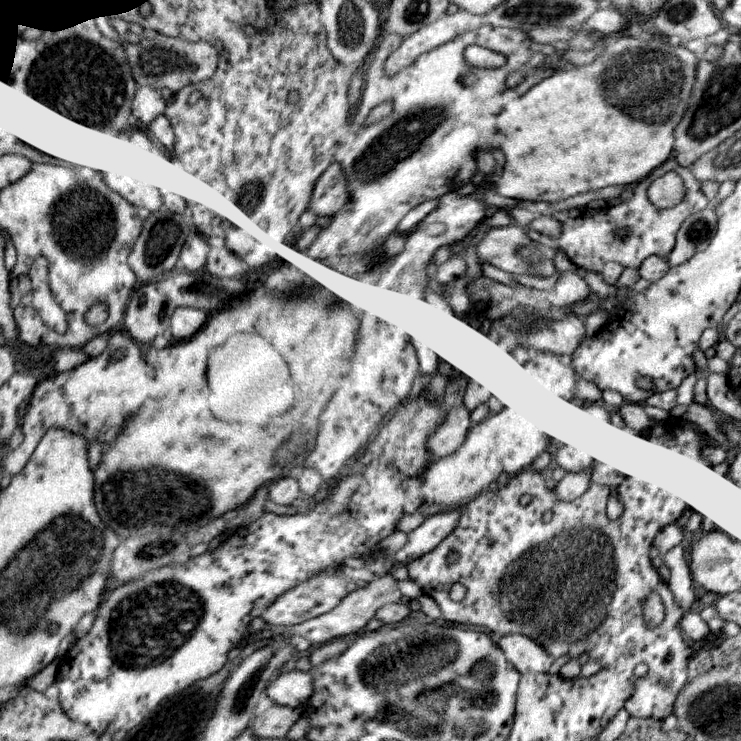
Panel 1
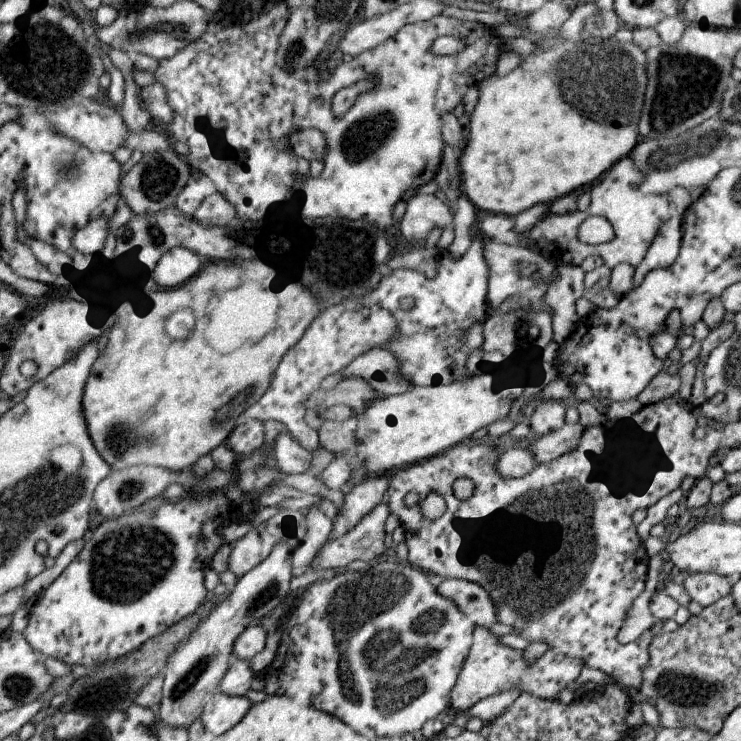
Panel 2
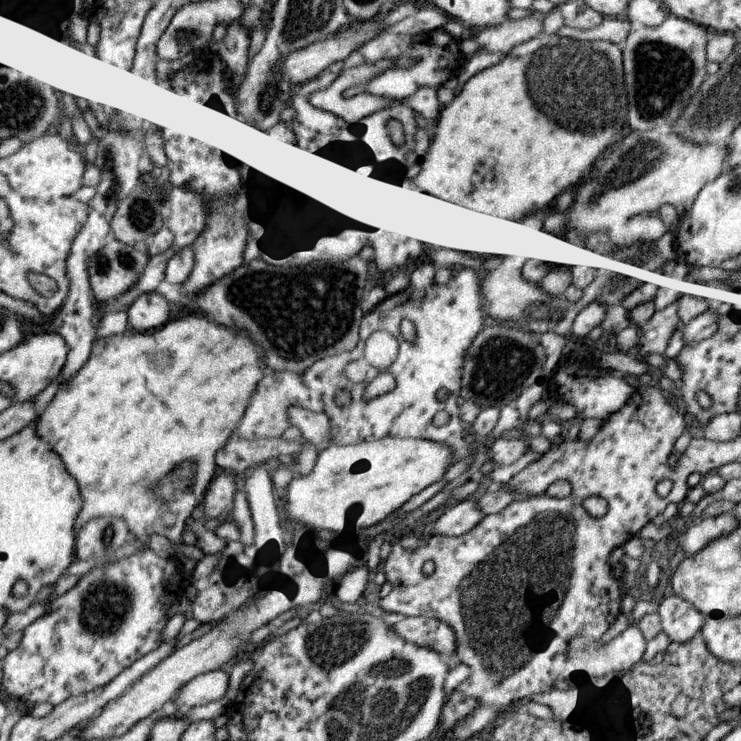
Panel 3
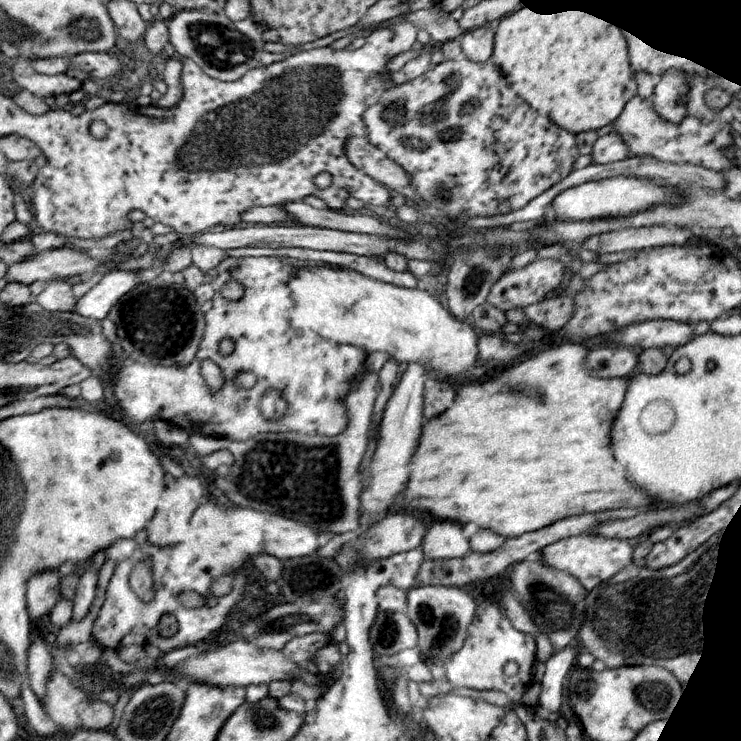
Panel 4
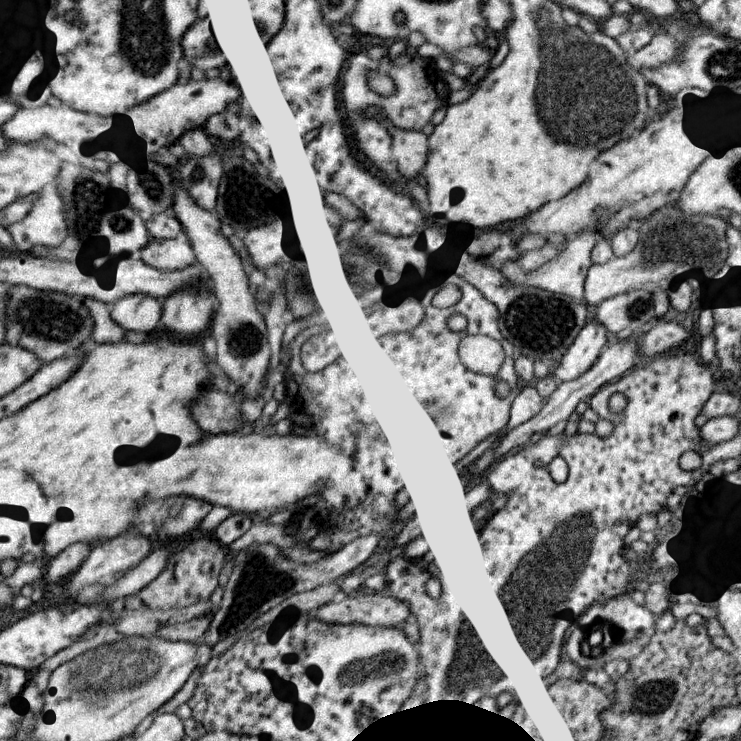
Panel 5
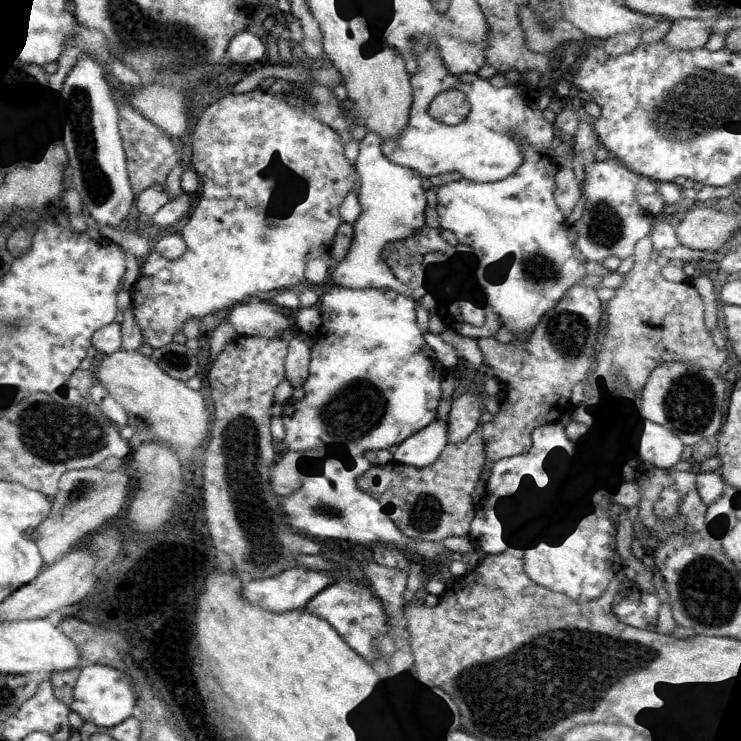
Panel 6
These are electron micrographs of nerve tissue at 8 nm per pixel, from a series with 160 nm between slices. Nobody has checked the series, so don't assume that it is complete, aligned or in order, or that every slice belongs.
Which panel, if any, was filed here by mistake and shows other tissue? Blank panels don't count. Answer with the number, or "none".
6

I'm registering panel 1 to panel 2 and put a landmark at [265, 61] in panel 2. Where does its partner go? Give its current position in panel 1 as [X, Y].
[284, 106]

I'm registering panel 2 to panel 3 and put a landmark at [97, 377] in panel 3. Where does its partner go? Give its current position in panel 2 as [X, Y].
[115, 351]

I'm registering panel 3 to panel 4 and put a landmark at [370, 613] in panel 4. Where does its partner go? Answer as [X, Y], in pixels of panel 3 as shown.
[167, 224]

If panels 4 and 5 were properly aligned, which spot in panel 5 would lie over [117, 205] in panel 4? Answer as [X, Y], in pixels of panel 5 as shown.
[626, 417]

